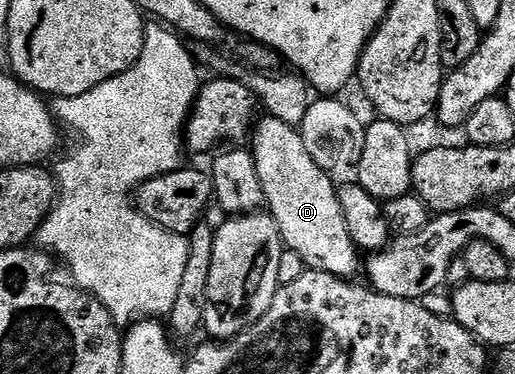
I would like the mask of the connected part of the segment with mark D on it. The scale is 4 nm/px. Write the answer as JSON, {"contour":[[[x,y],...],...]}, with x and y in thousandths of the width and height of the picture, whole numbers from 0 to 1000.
{"contour":[[[522,307],[507,310],[489,348],[485,406],[501,447],[501,479],[509,479],[518,567],[526,570],[540,596],[553,658],[579,671],[579,682],[586,682],[590,701],[604,717],[623,719],[650,741],[689,743],[687,735],[697,719],[701,727],[703,687],[683,647],[680,607],[672,607],[672,575],[664,570],[654,487],[645,487],[641,463],[610,436],[594,398],[584,348],[573,334],[548,326],[546,318]]]}

